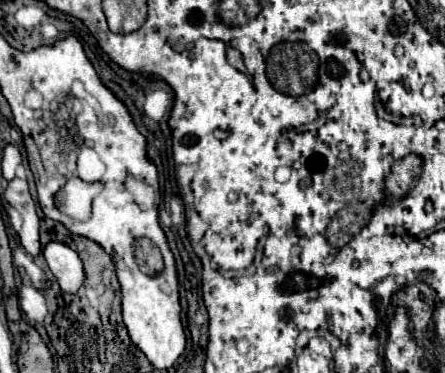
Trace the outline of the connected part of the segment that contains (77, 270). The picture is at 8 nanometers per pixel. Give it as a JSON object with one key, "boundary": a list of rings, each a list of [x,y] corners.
{"boundary":[[[48,242],[42,254],[50,272],[56,276],[62,292],[74,294],[84,282],[84,268],[78,254],[62,242]]]}

